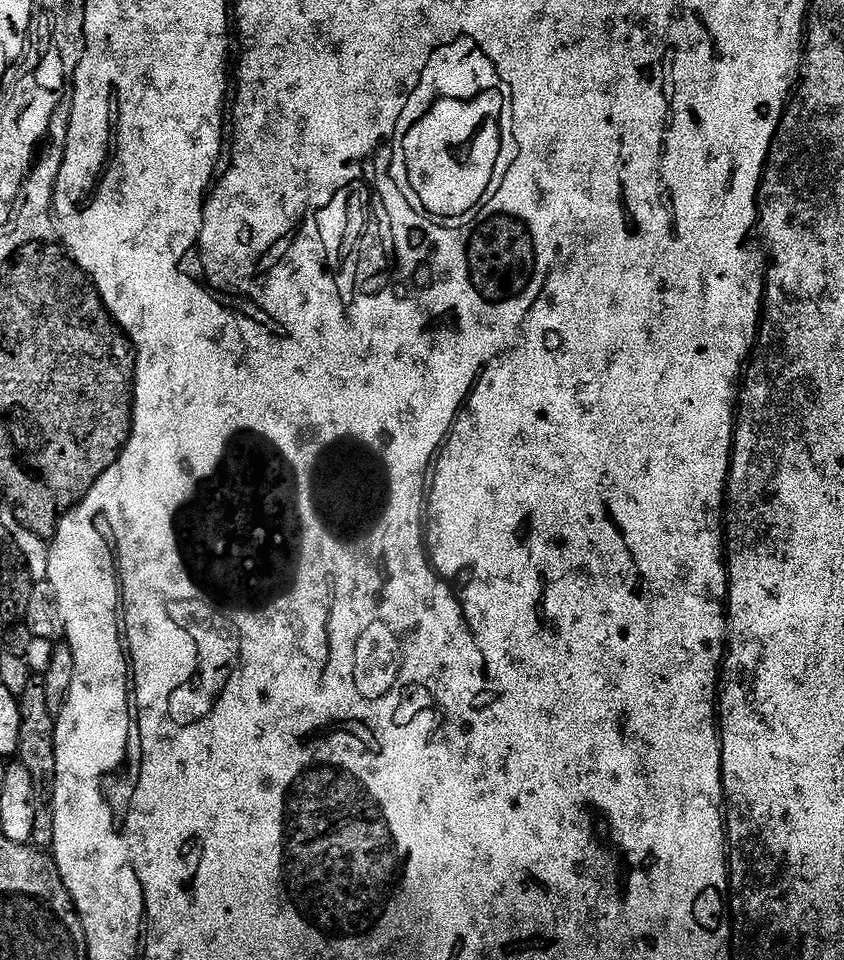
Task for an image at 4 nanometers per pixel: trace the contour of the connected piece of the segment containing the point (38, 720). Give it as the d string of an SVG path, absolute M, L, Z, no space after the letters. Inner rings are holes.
M33 682L26 686L20 697L22 710L22 735L18 738L16 756L26 771L30 773L30 782L34 786L36 817L31 843L41 850L51 849L54 842L54 814L52 813L52 791L56 785L56 716L46 706L46 690L43 683Z

